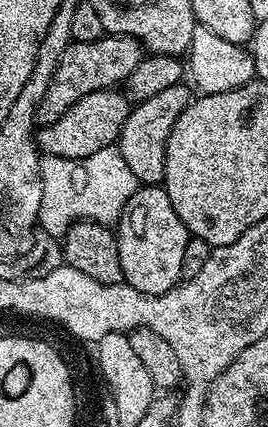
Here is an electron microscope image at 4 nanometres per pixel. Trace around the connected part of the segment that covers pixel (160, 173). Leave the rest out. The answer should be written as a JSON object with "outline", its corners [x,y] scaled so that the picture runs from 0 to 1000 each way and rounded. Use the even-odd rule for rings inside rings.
{"outline":[[[675,192],[664,199],[634,199],[634,208],[586,218],[575,227],[519,234],[496,248],[489,267],[470,279],[470,293],[455,293],[440,349],[455,368],[470,368],[470,386],[485,386],[485,405],[500,405],[500,415],[526,431],[608,431],[619,396],[619,330],[634,321],[634,302],[649,302],[649,283],[679,274],[679,265],[720,230],[720,215]]]}

